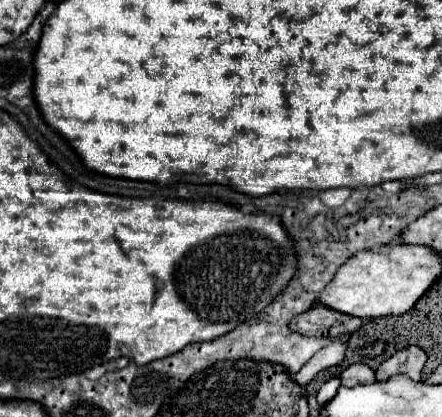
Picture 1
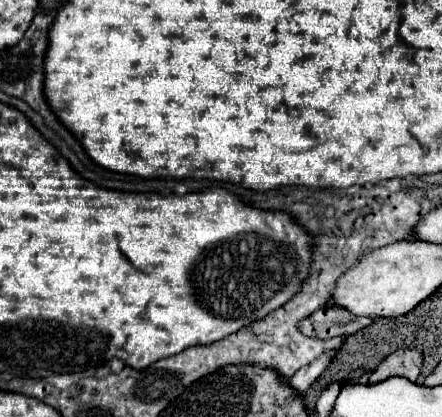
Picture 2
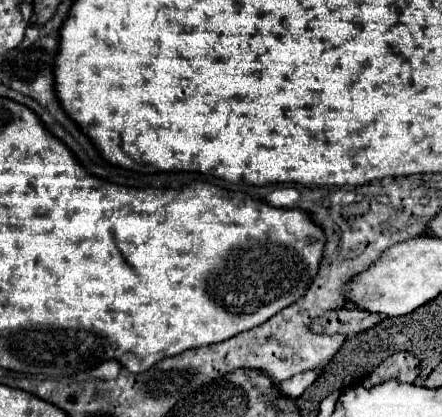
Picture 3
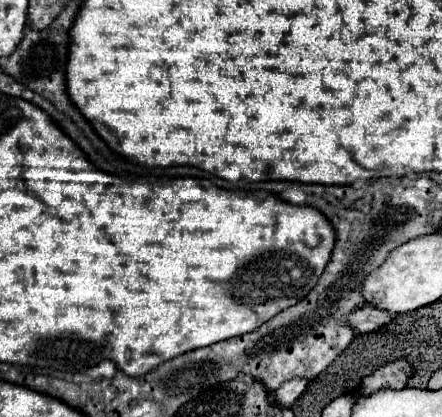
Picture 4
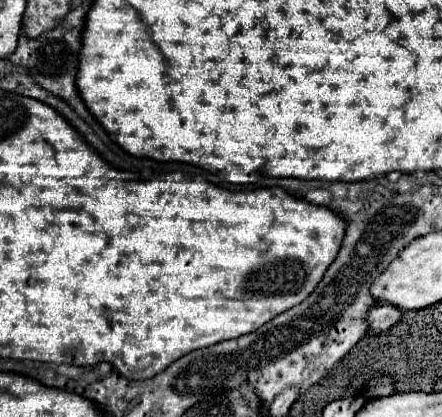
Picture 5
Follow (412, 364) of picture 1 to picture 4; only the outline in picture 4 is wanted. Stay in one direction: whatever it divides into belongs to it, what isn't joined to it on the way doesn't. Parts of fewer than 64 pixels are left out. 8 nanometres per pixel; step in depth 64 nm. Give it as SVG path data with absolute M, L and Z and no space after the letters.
M404 358L380 366L376 372L362 380L362 394L372 394L380 388L404 388L412 376L412 364Z

